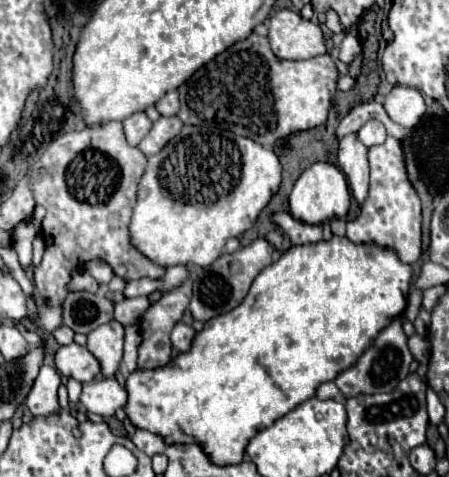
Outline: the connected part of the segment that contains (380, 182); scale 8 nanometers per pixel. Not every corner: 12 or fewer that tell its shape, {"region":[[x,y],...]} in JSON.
{"region":[[401,143],[369,147],[369,197],[353,243],[421,253],[421,199]]}

